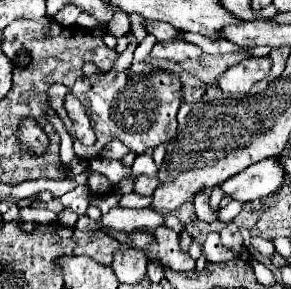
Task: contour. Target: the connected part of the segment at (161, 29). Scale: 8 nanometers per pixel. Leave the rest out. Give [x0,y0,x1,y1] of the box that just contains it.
[145,20,181,40]

